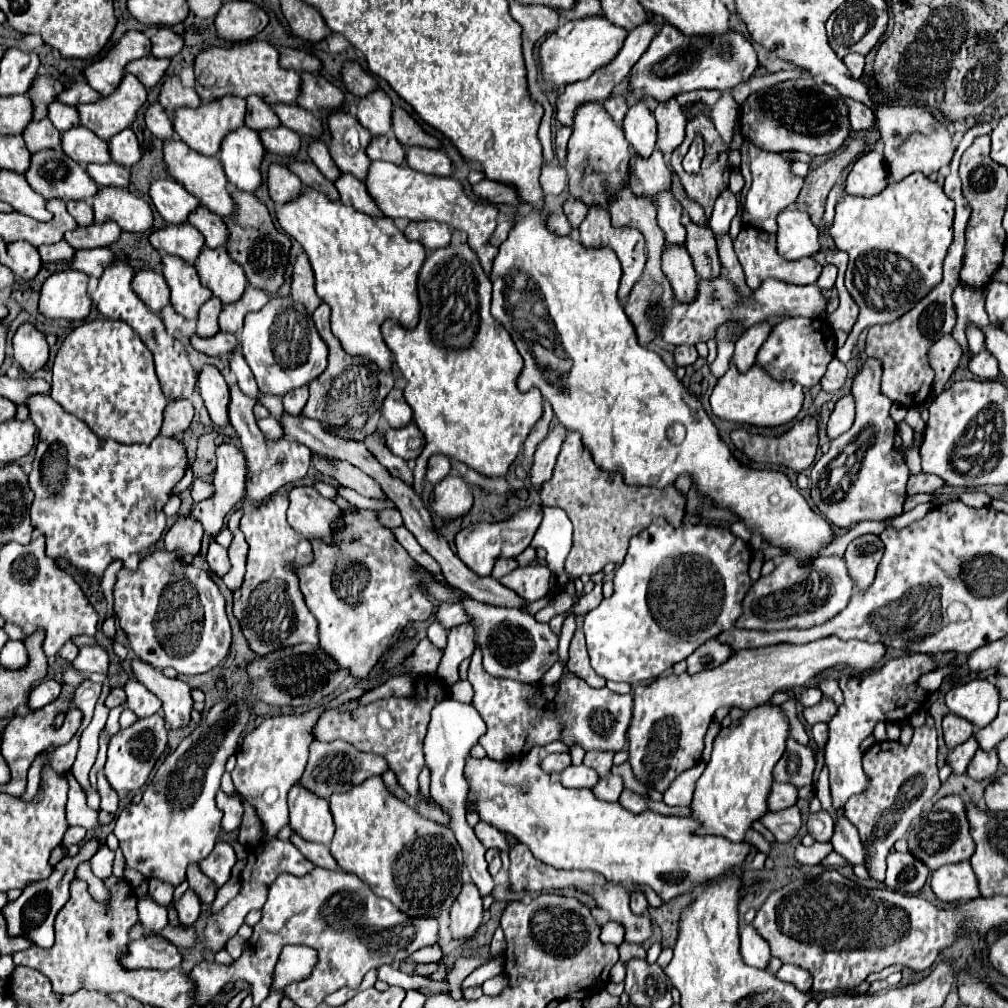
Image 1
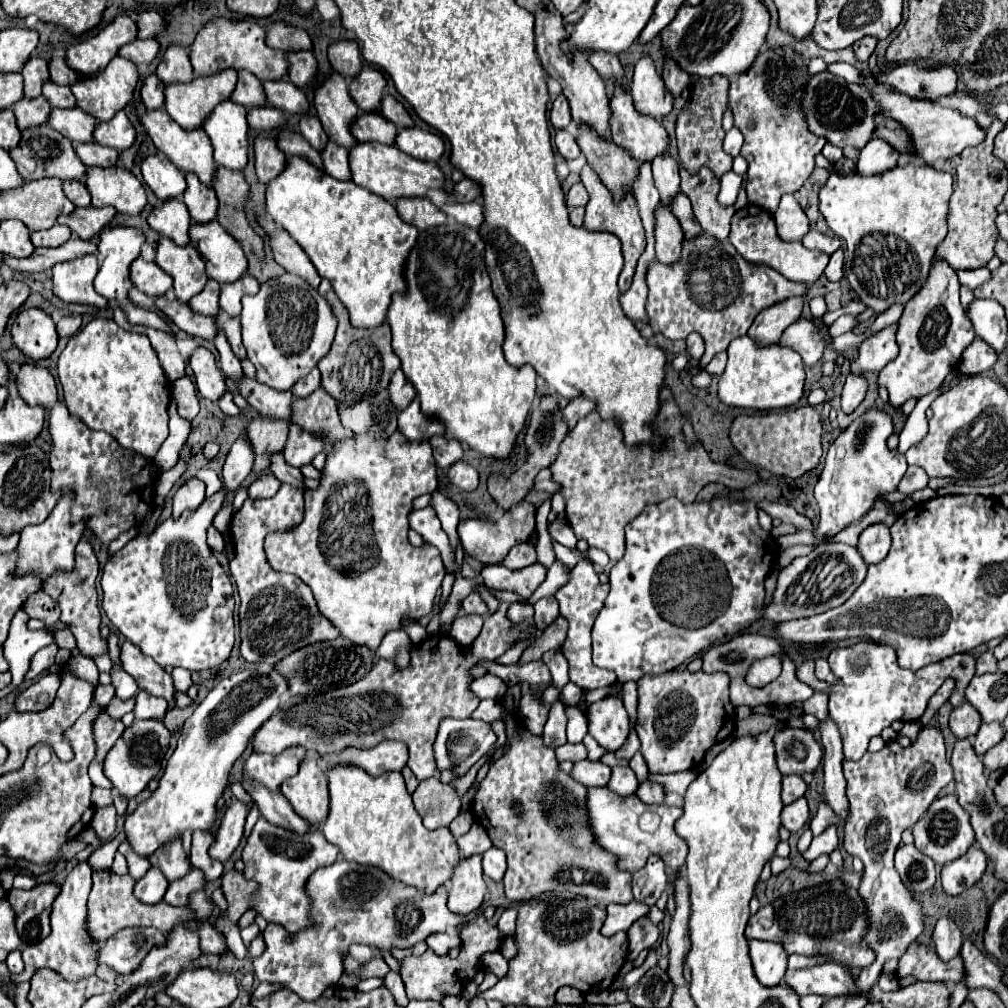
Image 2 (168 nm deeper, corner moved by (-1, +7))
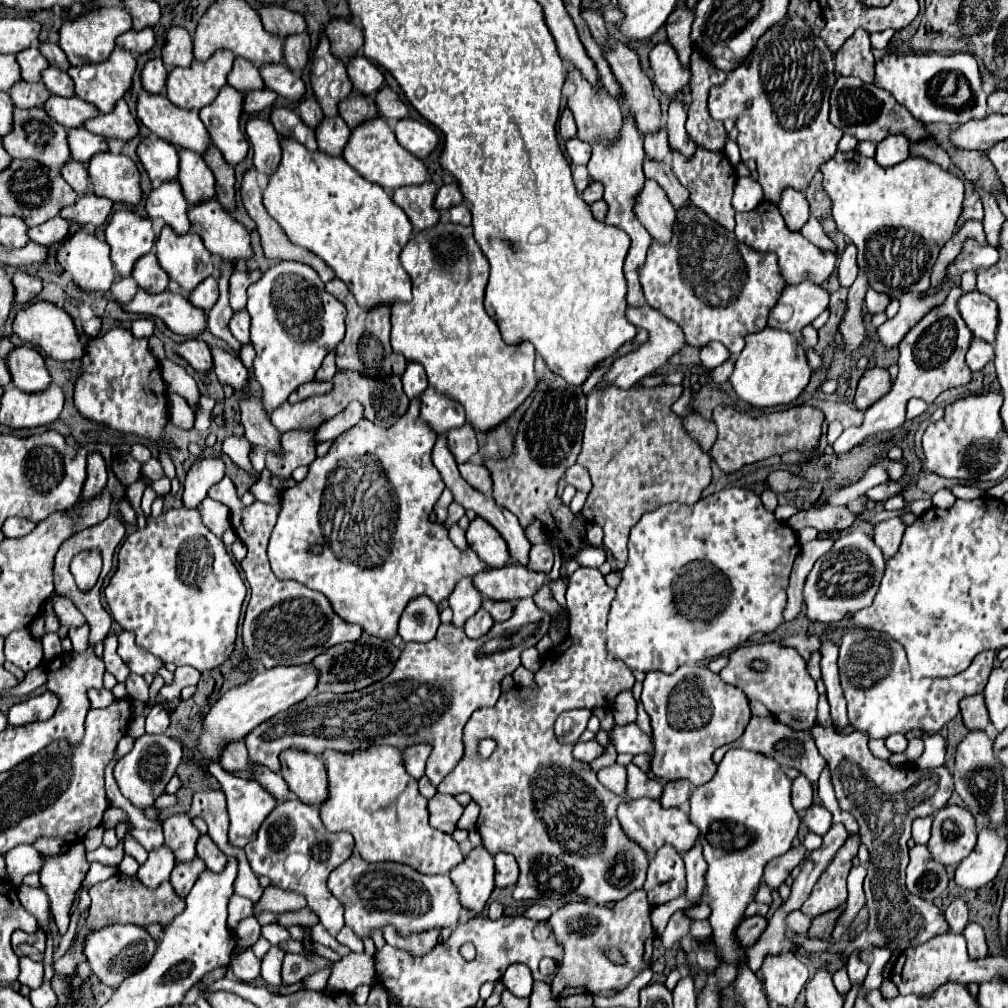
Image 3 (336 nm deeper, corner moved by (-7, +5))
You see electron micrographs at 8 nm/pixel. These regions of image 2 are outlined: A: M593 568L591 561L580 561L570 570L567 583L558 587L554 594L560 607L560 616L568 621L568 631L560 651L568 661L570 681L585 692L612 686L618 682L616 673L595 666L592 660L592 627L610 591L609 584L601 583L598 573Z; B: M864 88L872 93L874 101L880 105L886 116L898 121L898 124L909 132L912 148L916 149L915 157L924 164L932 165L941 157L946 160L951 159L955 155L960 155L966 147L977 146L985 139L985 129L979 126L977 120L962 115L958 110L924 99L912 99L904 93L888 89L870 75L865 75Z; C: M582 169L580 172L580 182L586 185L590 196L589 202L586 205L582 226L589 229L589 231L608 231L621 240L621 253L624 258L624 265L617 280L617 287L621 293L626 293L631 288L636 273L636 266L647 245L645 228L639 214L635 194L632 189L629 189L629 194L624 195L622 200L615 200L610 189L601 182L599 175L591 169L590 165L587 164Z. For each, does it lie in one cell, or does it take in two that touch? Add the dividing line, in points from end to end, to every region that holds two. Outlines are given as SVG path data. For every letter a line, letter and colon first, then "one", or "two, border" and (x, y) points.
A: one
B: one
C: one

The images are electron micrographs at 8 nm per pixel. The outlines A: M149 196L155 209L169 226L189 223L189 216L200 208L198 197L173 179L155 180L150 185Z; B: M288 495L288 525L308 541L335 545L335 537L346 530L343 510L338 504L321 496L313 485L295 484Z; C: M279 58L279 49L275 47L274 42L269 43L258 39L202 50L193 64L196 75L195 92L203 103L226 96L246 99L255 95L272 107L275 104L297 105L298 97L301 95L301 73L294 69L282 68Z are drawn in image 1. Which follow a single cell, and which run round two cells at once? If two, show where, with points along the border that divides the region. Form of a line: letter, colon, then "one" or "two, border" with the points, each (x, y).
A: one
B: one
C: one

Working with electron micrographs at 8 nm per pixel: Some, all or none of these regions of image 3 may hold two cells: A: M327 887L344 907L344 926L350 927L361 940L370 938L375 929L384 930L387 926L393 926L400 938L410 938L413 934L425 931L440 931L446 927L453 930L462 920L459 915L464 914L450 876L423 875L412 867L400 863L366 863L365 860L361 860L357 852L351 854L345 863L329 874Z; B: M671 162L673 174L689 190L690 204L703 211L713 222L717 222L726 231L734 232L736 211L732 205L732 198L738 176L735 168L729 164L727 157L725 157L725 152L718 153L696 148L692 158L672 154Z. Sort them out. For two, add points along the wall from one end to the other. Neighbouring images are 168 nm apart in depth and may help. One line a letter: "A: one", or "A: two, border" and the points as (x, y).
A: one
B: one

